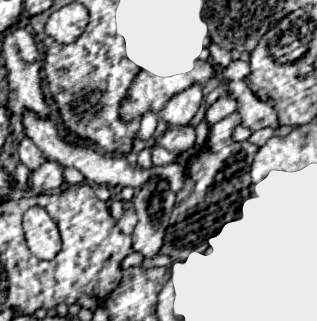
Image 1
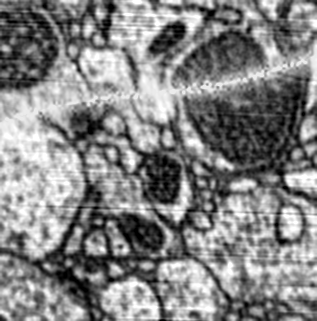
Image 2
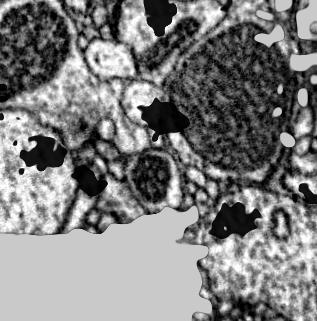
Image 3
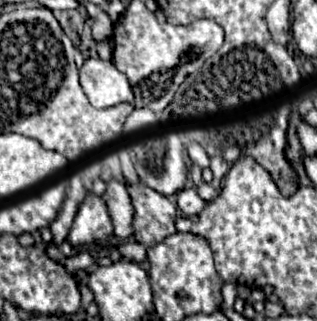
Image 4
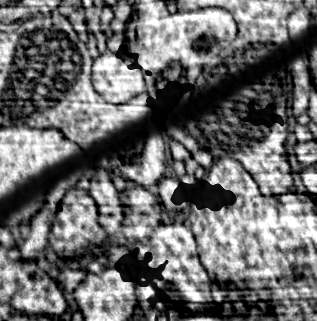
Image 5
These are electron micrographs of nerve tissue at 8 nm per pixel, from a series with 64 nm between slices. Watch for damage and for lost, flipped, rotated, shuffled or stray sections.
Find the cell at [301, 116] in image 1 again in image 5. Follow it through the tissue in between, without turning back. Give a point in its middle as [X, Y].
[40, 76]

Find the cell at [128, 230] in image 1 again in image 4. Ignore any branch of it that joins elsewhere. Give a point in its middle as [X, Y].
[190, 203]

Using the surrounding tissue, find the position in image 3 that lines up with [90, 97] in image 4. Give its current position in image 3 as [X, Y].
[91, 69]

